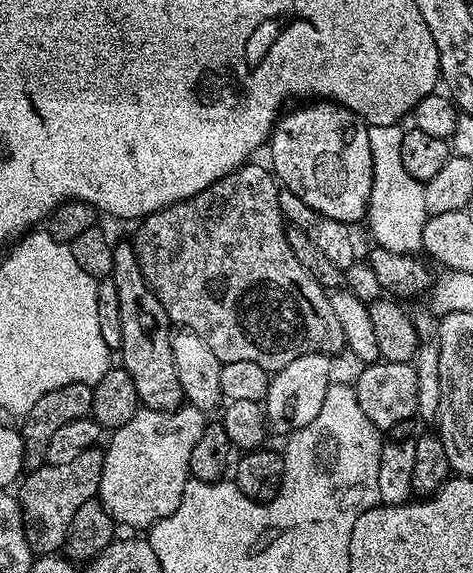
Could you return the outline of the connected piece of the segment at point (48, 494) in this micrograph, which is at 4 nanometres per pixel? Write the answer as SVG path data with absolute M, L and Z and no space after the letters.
M98 448L85 450L64 464L42 465L21 479L16 497L22 509L24 536L35 555L54 556L65 547L72 516L76 516L80 504L93 502L98 497L100 472L104 468L102 455L103 451Z

